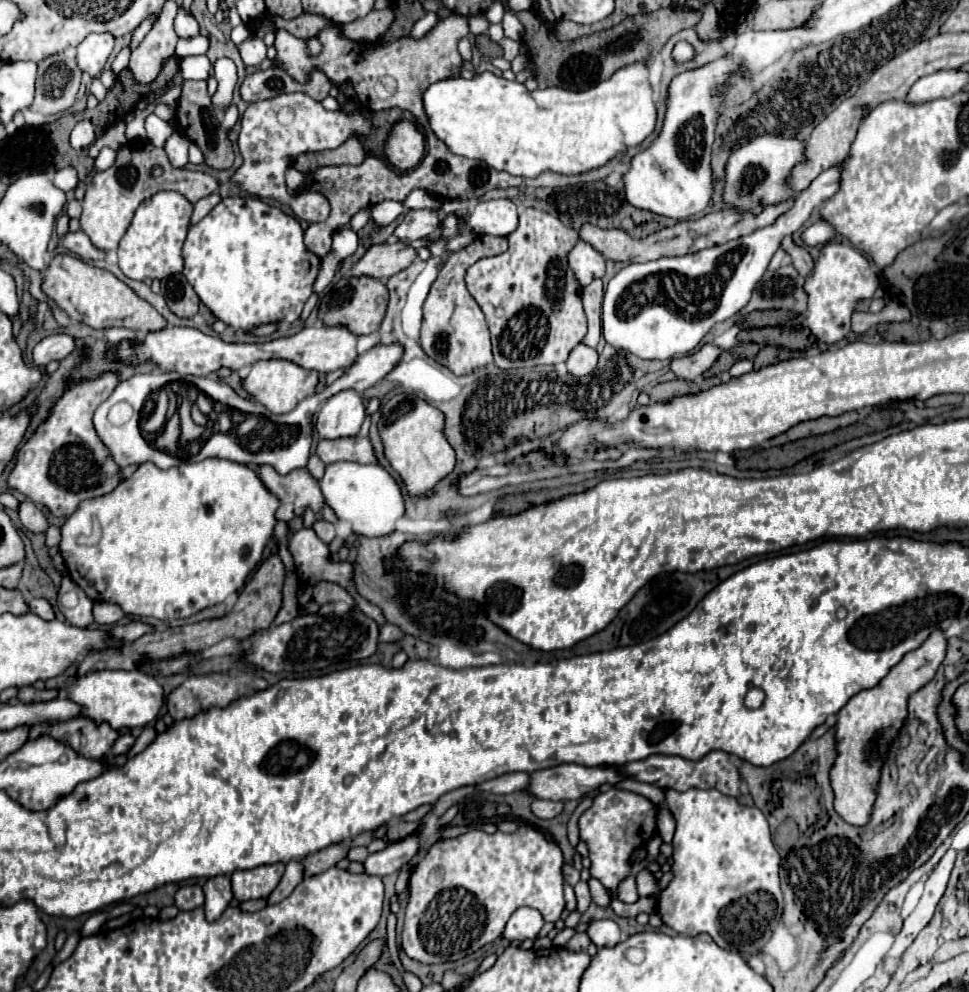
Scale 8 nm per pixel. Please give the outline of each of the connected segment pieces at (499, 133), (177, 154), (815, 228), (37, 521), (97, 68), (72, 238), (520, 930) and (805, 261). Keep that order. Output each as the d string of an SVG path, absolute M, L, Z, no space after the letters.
M643 63L623 67L611 79L579 93L559 87L529 91L519 81L507 81L491 71L483 71L475 73L471 79L461 75L441 79L429 85L421 93L421 99L435 137L441 139L455 155L485 161L493 169L509 171L519 177L537 177L543 171L577 175L601 167L617 153L639 145L647 135L651 135L657 119L657 107L647 83L647 67Z
M177 131L167 139L165 151L167 151L173 167L185 167L187 165L187 147L189 147L189 139Z
M817 221L817 223L813 223L811 227L807 227L807 229L801 233L801 241L803 241L805 245L815 247L815 245L827 243L827 241L833 239L835 235L837 235L837 233L831 229L831 225L827 225L827 223L823 223L823 221Z
M31 501L19 503L17 513L19 513L19 519L21 519L21 523L23 523L25 529L29 529L33 533L43 533L47 529L47 519L45 519L43 511L37 509Z
M91 33L77 45L77 61L83 73L101 75L109 55L113 53L115 37L111 33Z
M77 231L77 233L67 233L61 237L59 241L61 247L65 247L67 251L79 255L83 261L89 261L89 259L103 259L103 251L95 249L93 243L89 241L89 237L83 233L83 231Z
M521 907L517 909L511 919L505 925L503 937L509 941L525 941L525 939L537 939L541 927L543 927L543 917L537 909L531 907Z
M785 237L785 239L781 241L781 249L787 251L787 255L791 257L791 261L795 263L795 269L797 269L803 277L807 277L807 275L811 273L811 269L813 269L813 259L811 259L811 255L809 255L803 247L797 247L791 237Z

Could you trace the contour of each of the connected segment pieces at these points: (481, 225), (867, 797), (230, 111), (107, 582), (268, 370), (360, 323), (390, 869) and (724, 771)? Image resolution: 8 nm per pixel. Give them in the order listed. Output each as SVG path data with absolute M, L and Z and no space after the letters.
M511 199L479 201L469 215L469 225L479 235L507 237L517 229L517 207Z
M943 633L931 637L915 651L907 653L877 687L865 689L849 699L849 703L835 715L835 761L829 771L835 793L835 811L849 825L867 825L877 801L881 769L887 761L889 749L907 721L909 697L927 685L945 657L947 641Z
M232 104L220 118L220 125L226 131L229 131L236 124L239 117L240 116L237 107Z
M205 459L199 463L183 463L179 467L171 467L171 469L159 469L155 463L147 461L141 463L139 469L121 481L119 489L115 489L109 495L91 499L91 501L83 501L77 511L67 517L67 521L61 527L61 543L59 543L59 553L67 565L69 577L93 599L93 601L109 601L109 603L117 603L127 615L137 615L137 617L155 617L155 619L185 619L191 617L193 613L199 613L201 609L213 607L217 603L223 603L231 593L239 591L245 585L245 579L255 571L255 567L259 565L265 545L269 543L271 535L273 535L273 527L275 527L275 509L279 507L279 501L275 501L275 497L271 497L271 493L265 489L265 485L259 481L257 473L253 469L249 469L247 465L235 463L235 461L227 461L227 459Z
M269 359L253 363L249 375L243 379L243 389L255 397L261 405L265 405L271 413L289 413L301 399L311 395L319 383L319 373L303 369L285 359Z
M343 277L331 285L319 303L319 319L327 327L347 327L355 335L371 335L379 329L387 309L387 287L373 277Z
M413 833L401 841L389 843L387 849L371 853L365 859L365 863L363 863L365 873L385 877L385 875L399 871L401 865L405 865L407 861L411 861L415 857L415 853L419 851L419 845L421 845L421 839L417 833Z
M711 751L699 761L689 761L683 757L673 757L673 755L651 755L643 761L631 761L627 765L623 765L621 769L623 769L623 773L627 773L633 779L653 783L663 789L671 787L677 791L689 791L691 787L697 787L697 789L717 789L717 791L731 795L731 797L741 795L739 769L731 763L729 753L725 753L725 751Z

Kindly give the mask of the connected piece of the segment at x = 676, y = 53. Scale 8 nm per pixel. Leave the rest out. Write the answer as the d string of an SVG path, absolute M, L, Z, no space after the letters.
M679 41L677 45L675 45L675 49L673 49L673 57L679 61L679 63L683 63L683 61L687 61L687 59L693 59L693 47L689 45L689 43L685 43L685 41Z

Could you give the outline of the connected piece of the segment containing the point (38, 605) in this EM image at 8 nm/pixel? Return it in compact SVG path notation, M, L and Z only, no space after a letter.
M29 599L29 605L31 605L31 613L39 615L41 619L45 619L45 621L55 619L55 613L53 613L53 607L49 605L49 601L45 601L45 599Z

